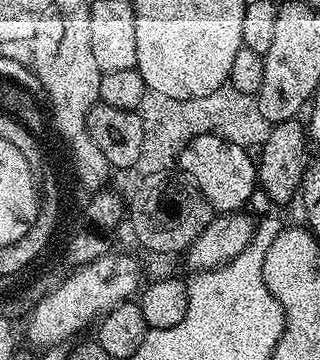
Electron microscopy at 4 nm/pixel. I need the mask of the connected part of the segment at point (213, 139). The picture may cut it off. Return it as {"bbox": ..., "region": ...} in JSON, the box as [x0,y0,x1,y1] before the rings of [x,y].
{"bbox":[179,133,258,214],"region":[[[214,133],[194,138],[181,152],[179,171],[210,202],[213,213],[231,214],[247,205],[250,194],[258,190],[258,164],[247,147],[235,145]]]}

